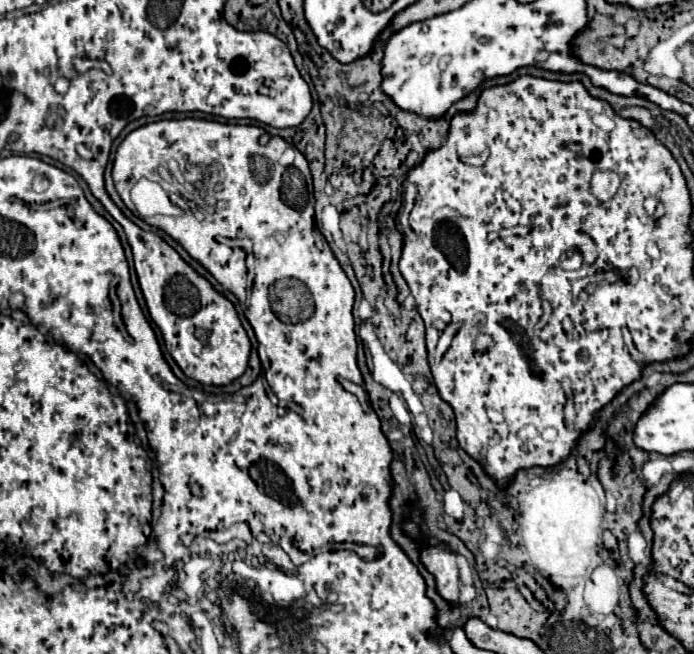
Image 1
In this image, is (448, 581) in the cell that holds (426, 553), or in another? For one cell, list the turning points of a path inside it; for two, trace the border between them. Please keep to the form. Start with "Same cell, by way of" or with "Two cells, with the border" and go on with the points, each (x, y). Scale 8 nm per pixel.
Same cell, by way of (445, 561)

